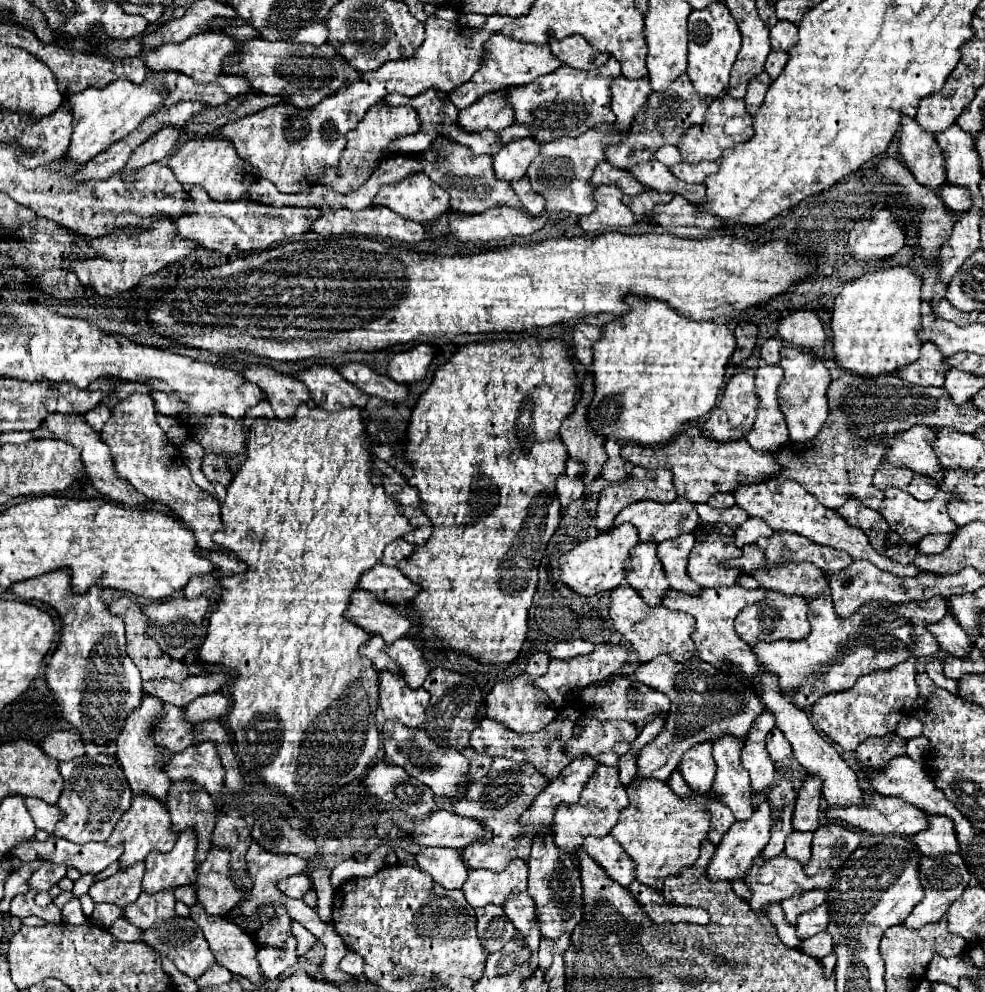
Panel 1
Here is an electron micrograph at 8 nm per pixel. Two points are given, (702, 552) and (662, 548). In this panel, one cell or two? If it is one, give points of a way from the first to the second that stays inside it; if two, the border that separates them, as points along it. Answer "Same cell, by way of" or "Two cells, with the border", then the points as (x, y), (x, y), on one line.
Two cells, with the border (696, 541), (695, 546), (693, 547), (691, 554), (689, 555), (687, 575), (695, 583), (698, 583), (702, 588)

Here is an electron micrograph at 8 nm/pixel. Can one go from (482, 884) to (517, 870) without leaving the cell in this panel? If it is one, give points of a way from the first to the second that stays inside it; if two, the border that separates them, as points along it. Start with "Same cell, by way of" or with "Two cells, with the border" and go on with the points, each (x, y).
Same cell, by way of (510, 884)

